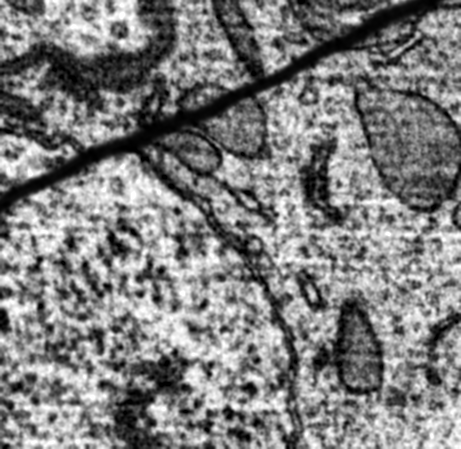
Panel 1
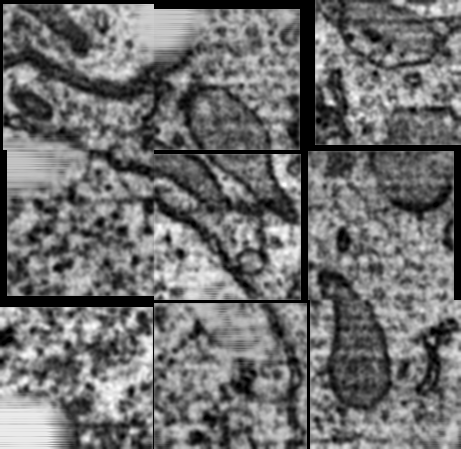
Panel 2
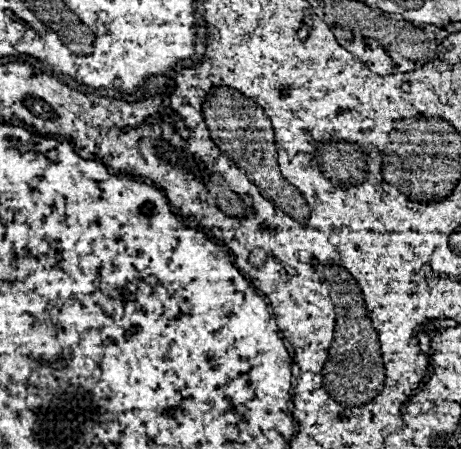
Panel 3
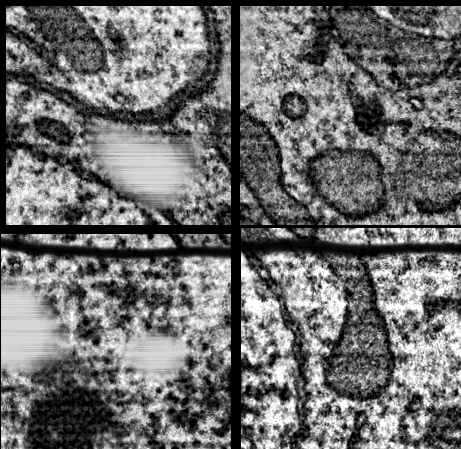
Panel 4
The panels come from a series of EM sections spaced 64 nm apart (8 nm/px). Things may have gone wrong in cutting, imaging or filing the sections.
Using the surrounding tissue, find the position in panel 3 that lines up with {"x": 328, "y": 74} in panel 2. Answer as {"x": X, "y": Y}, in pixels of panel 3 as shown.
{"x": 320, "y": 79}

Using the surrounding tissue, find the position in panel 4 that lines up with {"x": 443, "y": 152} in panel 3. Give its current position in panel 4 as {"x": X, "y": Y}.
{"x": 452, "y": 163}

